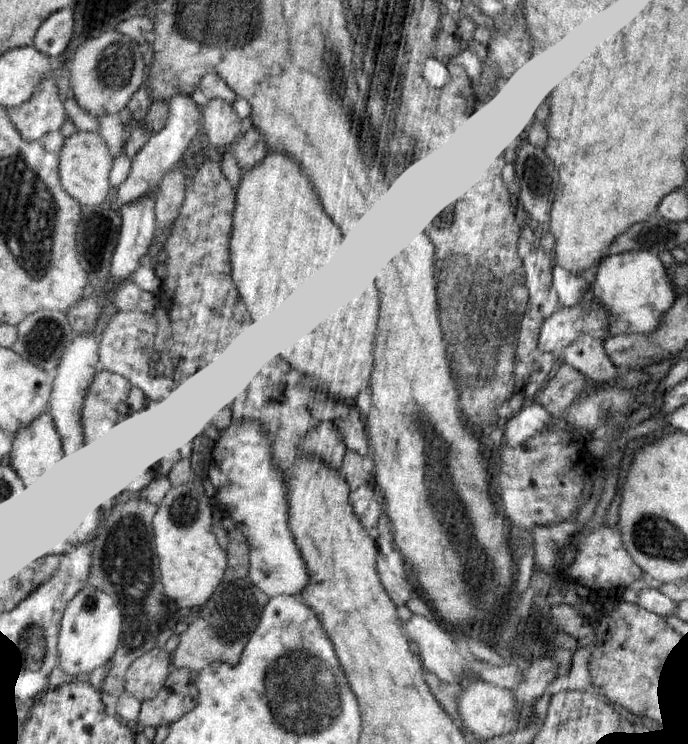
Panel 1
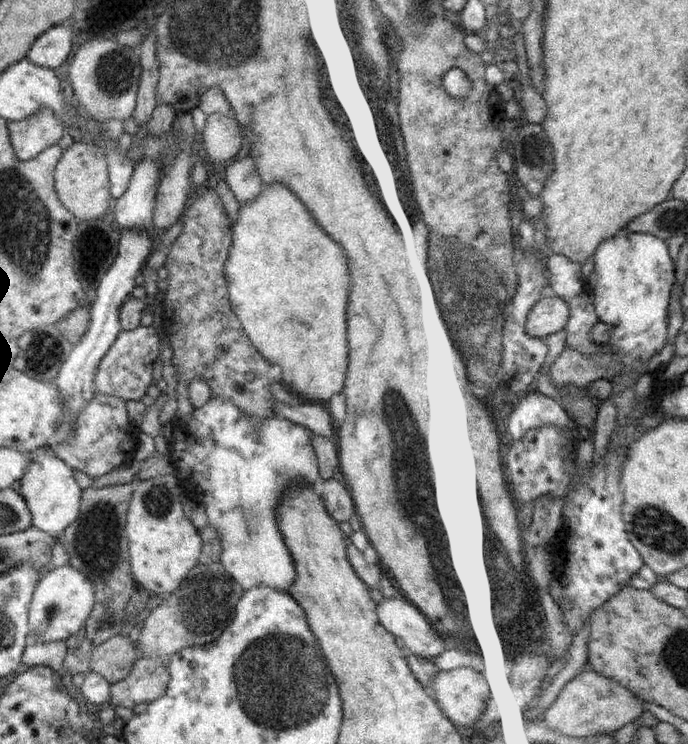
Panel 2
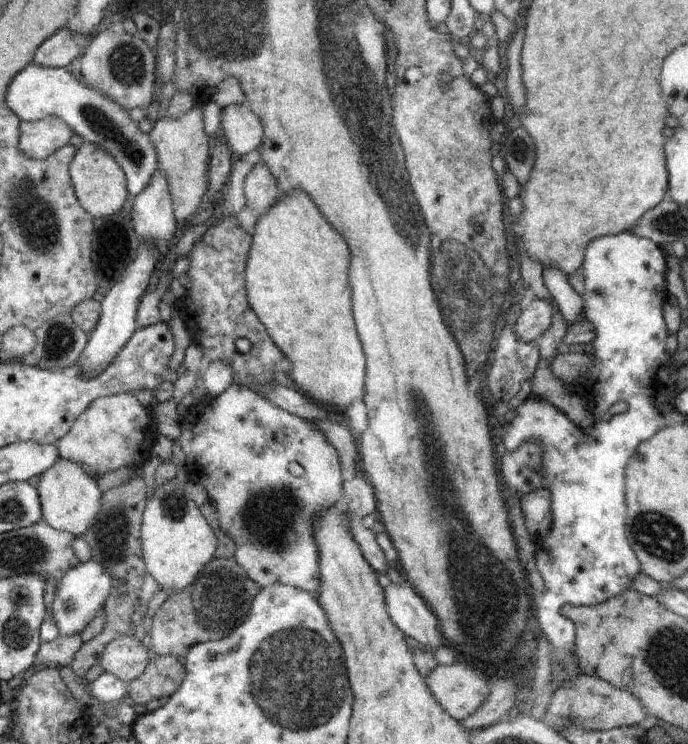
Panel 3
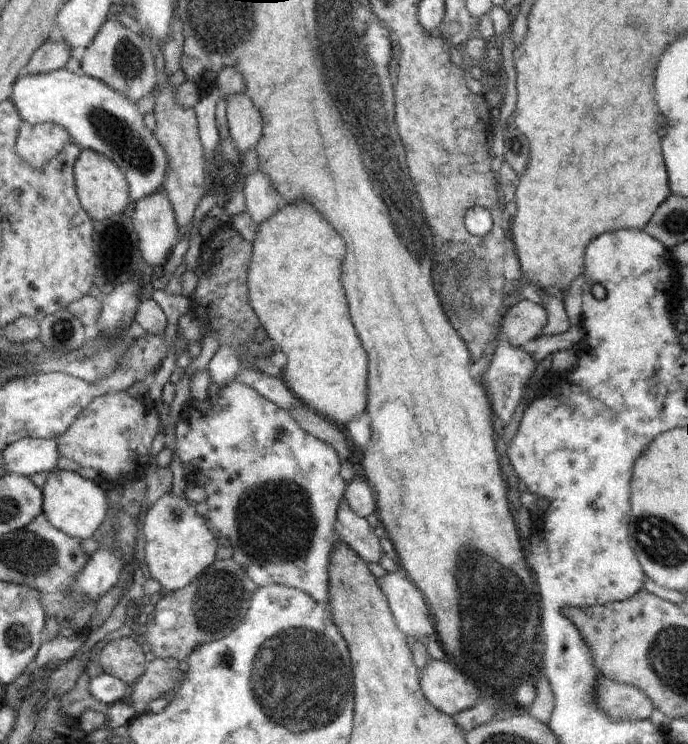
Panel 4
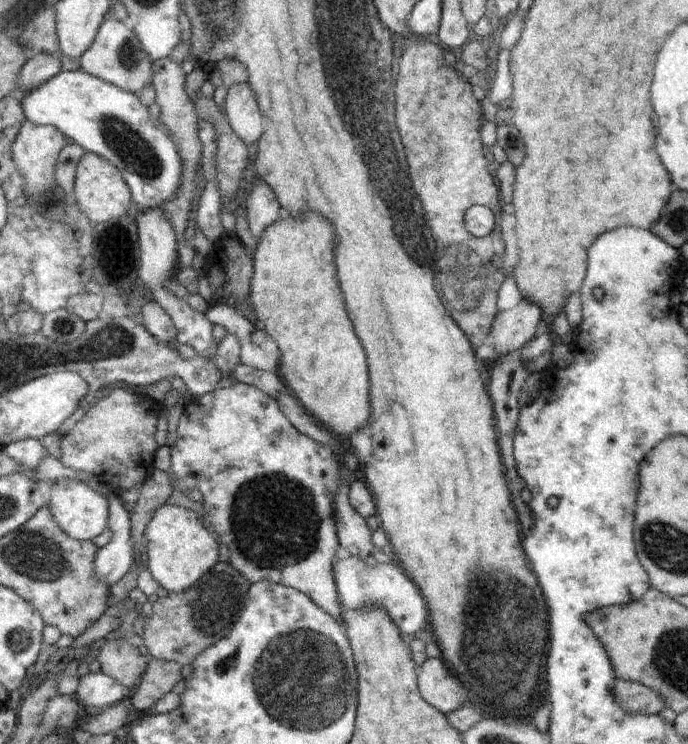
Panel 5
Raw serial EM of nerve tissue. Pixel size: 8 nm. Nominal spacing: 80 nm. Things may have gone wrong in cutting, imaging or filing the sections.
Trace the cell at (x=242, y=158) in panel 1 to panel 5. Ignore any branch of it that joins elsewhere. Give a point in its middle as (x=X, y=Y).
(x=263, y=206)

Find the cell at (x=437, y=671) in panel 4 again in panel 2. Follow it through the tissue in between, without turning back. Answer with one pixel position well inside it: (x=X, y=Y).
(x=462, y=693)

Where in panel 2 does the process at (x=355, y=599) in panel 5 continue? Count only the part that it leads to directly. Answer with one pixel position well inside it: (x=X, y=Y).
(x=401, y=617)

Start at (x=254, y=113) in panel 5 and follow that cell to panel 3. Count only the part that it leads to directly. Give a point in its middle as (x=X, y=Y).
(x=241, y=128)

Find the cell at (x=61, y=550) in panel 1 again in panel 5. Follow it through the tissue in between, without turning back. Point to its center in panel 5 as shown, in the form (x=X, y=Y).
(x=12, y=501)

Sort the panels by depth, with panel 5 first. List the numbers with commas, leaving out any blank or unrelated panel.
5, 4, 3, 2, 1

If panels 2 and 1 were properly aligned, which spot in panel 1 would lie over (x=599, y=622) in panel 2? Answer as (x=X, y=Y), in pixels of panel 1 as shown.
(x=596, y=636)

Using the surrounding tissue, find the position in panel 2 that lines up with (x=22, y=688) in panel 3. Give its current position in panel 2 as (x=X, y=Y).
(x=9, y=691)

